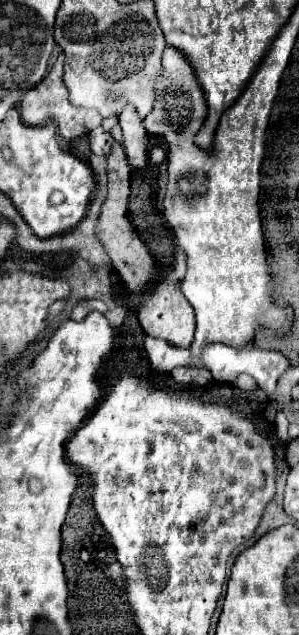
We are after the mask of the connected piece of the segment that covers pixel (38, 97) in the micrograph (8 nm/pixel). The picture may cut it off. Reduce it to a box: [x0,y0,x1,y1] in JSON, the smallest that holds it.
[20,54,102,140]

